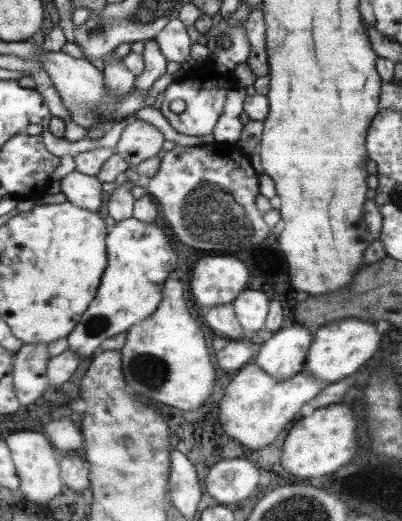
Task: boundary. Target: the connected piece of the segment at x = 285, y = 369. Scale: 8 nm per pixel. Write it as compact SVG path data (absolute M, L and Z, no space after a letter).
M304 324L284 325L262 346L255 363L284 382L304 370L314 338L314 330Z

